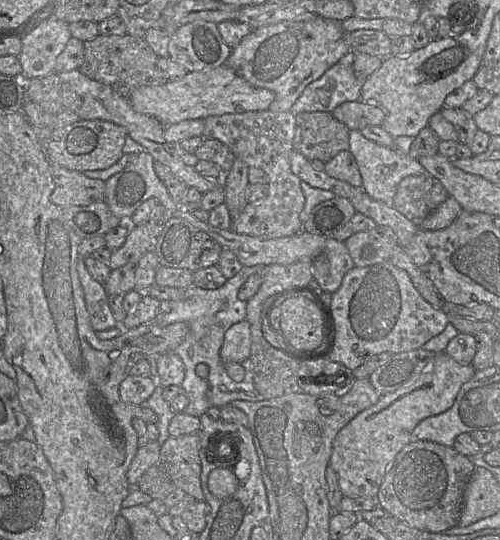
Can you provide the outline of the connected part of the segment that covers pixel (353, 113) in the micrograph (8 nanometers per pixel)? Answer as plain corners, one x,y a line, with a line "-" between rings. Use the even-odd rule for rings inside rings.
361,99
343,102
332,114
350,130
358,131
368,126
381,126
384,120
384,110
381,107

